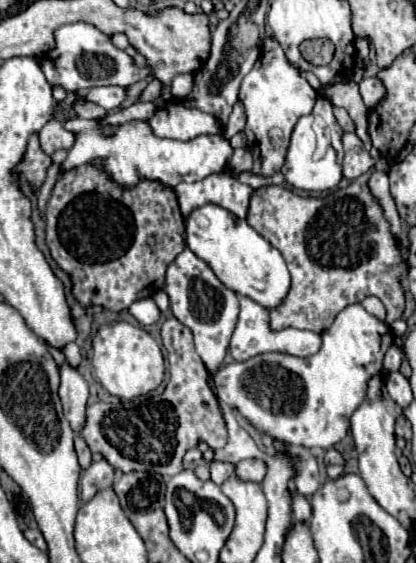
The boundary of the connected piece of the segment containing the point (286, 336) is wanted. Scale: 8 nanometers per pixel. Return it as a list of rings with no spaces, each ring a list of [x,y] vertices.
[[[241,296],[239,302],[241,302],[239,322],[237,322],[237,328],[233,332],[231,346],[229,346],[229,352],[231,352],[235,362],[247,362],[249,358],[265,354],[265,352],[281,352],[281,354],[305,358],[305,356],[311,356],[319,350],[319,346],[321,346],[319,334],[309,332],[309,330],[297,330],[297,328],[285,328],[281,332],[273,332],[269,328],[269,310],[267,308],[263,308],[261,304],[257,304],[251,298],[245,298],[245,296]]]

